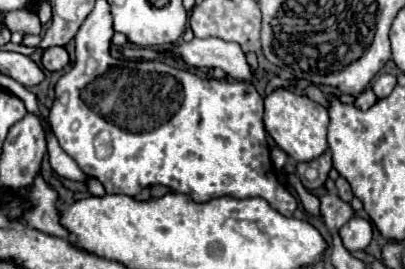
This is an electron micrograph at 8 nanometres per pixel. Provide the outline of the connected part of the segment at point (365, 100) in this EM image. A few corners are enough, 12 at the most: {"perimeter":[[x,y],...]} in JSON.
{"perimeter":[[372,88],[356,96],[354,106],[368,110],[378,98]]}

